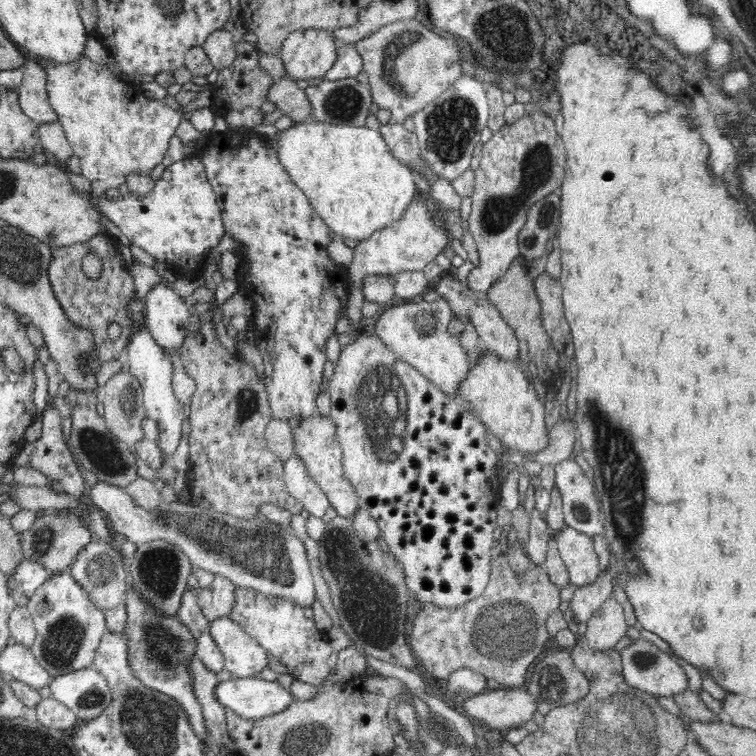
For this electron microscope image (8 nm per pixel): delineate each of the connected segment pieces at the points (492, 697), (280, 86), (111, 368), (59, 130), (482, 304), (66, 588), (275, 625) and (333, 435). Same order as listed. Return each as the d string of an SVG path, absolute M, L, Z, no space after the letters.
M525 687L497 689L478 693L464 701L462 709L478 727L488 726L493 733L503 734L511 728L524 726L536 714L536 696Z
M284 77L272 84L268 90L268 100L289 116L293 121L302 122L312 119L312 105L306 91L300 88L296 80Z
M116 360L104 362L96 373L98 386L94 390L76 390L76 404L72 407L72 432L68 441L69 449L74 454L74 460L80 462L84 471L94 472L101 482L117 487L126 487L138 478L136 473L136 453L131 446L118 440L106 427L105 420L98 414L96 405L101 401L102 387L114 374L120 372L122 363Z
M60 121L40 123L38 134L40 147L45 150L45 154L51 162L64 171L68 171L67 163L73 153Z
M445 274L444 278L440 280L440 283L436 286L436 291L443 297L442 299L448 303L451 313L461 317L461 320L465 322L465 326L470 324L470 322L475 326L483 348L493 352L502 360L519 363L518 350L520 350L520 345L518 345L518 339L516 339L516 335L514 335L508 323L504 322L504 317L502 317L500 311L496 310L496 307L490 303L486 297L482 297L482 295L476 291L462 286L455 275L448 274Z
M69 571L56 572L46 580L33 592L26 607L32 615L37 633L30 650L52 678L92 666L100 640L108 631L105 614L90 600L89 594Z
M242 586L236 588L234 595L236 600L230 618L268 654L274 654L286 664L293 679L320 688L335 670L339 654L330 646L325 632L321 632L312 619L306 618L304 607L284 597L267 597Z
M319 415L317 417L306 416L298 428L293 430L294 447L296 453L308 471L308 474L318 483L324 491L332 508L342 517L353 518L356 510L361 507L360 497L352 483L344 475L342 467L342 448L337 439L337 432L333 420L329 416Z

